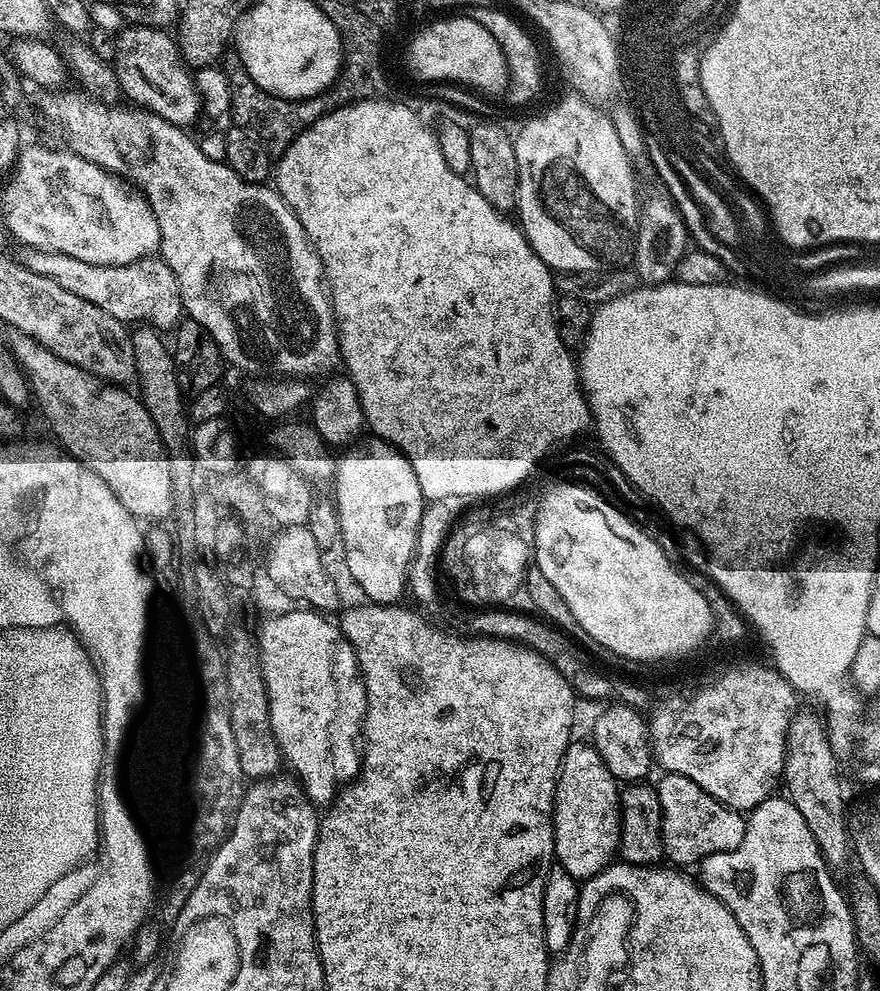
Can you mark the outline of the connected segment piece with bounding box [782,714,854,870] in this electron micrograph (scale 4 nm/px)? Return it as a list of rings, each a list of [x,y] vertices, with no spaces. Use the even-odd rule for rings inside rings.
[[[803,714],[793,716],[786,738],[782,788],[785,788],[783,791],[787,799],[791,800],[798,814],[802,814],[810,834],[814,834],[814,842],[818,842],[822,858],[832,870],[844,868],[854,860],[850,820],[846,814],[844,817],[844,788],[840,785],[836,764],[838,758],[832,753],[828,732],[821,717]]]

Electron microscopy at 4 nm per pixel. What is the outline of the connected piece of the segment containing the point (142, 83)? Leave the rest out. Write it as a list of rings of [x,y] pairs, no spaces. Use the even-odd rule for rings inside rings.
[[[141,24],[128,26],[115,37],[114,67],[120,79],[120,90],[125,97],[128,96],[133,105],[139,106],[146,112],[153,112],[166,122],[189,126],[196,120],[196,115],[202,112],[202,101],[200,91],[196,88],[196,77],[193,69],[189,67],[183,56],[180,54],[179,43],[168,37],[167,31],[159,28],[147,28]]]

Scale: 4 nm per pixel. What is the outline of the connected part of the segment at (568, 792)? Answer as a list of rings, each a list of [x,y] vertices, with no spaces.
[[[591,742],[584,744],[569,743],[568,749],[564,751],[564,757],[560,763],[560,774],[556,778],[556,798],[552,805],[552,841],[556,847],[554,856],[558,861],[559,867],[565,868],[578,882],[588,880],[592,876],[596,876],[603,868],[607,868],[613,863],[614,857],[617,855],[620,846],[620,794],[621,789],[618,787],[617,780],[610,774],[610,770],[606,770],[606,762],[602,762],[602,758],[598,754],[598,750]]]

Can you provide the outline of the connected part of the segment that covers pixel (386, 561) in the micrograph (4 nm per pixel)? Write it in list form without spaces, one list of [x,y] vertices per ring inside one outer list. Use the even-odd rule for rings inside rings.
[[[384,450],[384,451],[388,451],[388,452],[372,452],[369,454],[369,456],[344,456],[343,457],[341,455],[339,457],[339,459],[337,459],[337,461],[336,461],[336,475],[334,477],[334,485],[336,484],[336,520],[338,523],[340,523],[340,540],[342,543],[344,543],[344,560],[343,560],[343,556],[342,556],[343,567],[344,567],[344,564],[346,567],[348,567],[348,572],[350,575],[352,575],[353,582],[356,583],[357,586],[360,587],[362,591],[364,591],[363,599],[365,601],[371,602],[373,604],[399,605],[401,603],[401,601],[403,601],[400,599],[402,599],[403,596],[404,596],[404,598],[406,596],[406,585],[408,583],[408,567],[410,566],[410,564],[413,560],[413,556],[415,554],[416,535],[418,534],[419,519],[423,514],[423,510],[425,508],[426,501],[425,501],[424,495],[422,494],[422,490],[418,486],[418,480],[416,478],[416,475],[414,474],[414,470],[410,466],[408,460],[405,459],[404,456],[400,455],[400,453],[395,451],[395,450]]]

